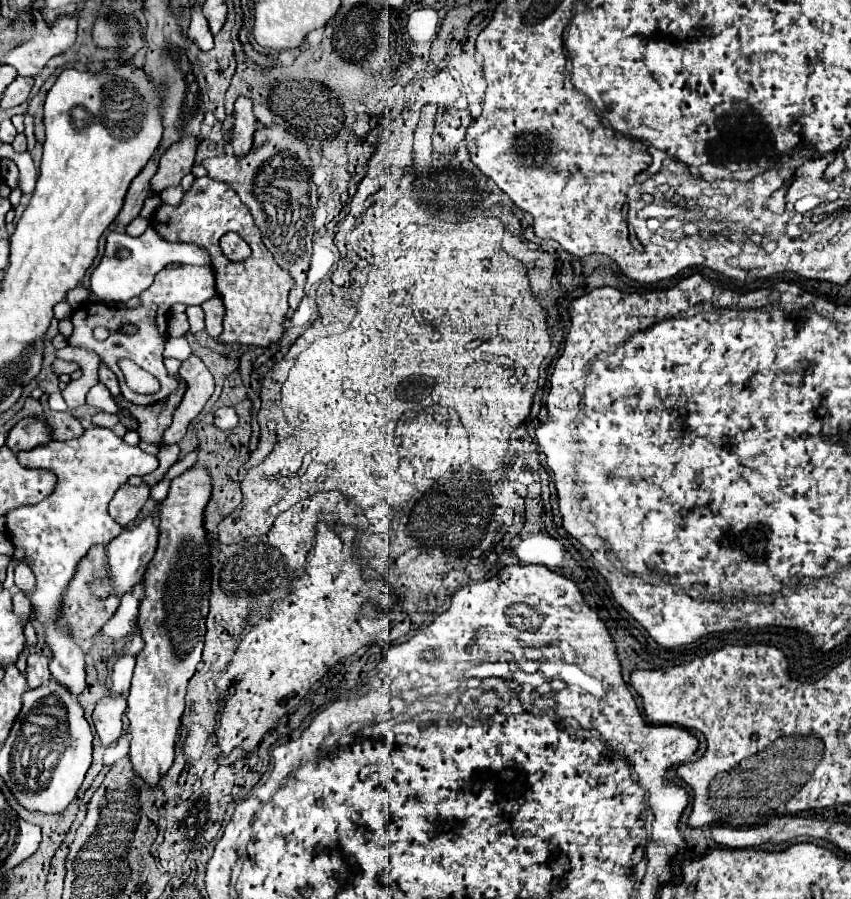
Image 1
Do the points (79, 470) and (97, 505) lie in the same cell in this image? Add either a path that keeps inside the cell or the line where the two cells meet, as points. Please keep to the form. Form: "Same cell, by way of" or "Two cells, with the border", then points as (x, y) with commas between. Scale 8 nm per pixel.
Same cell, by way of (97, 485)

